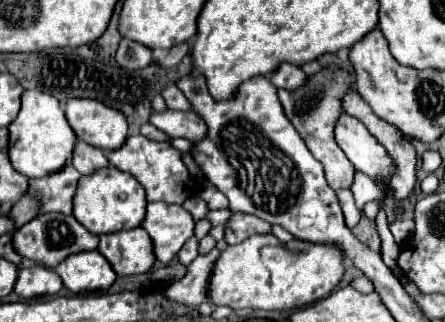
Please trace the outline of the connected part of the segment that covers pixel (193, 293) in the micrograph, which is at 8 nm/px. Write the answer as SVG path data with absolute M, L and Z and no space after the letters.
M213 249L209 255L199 255L189 267L187 275L175 283L171 283L165 291L165 295L171 301L183 301L187 305L199 305L207 299L209 279L215 261L219 259L219 249Z

